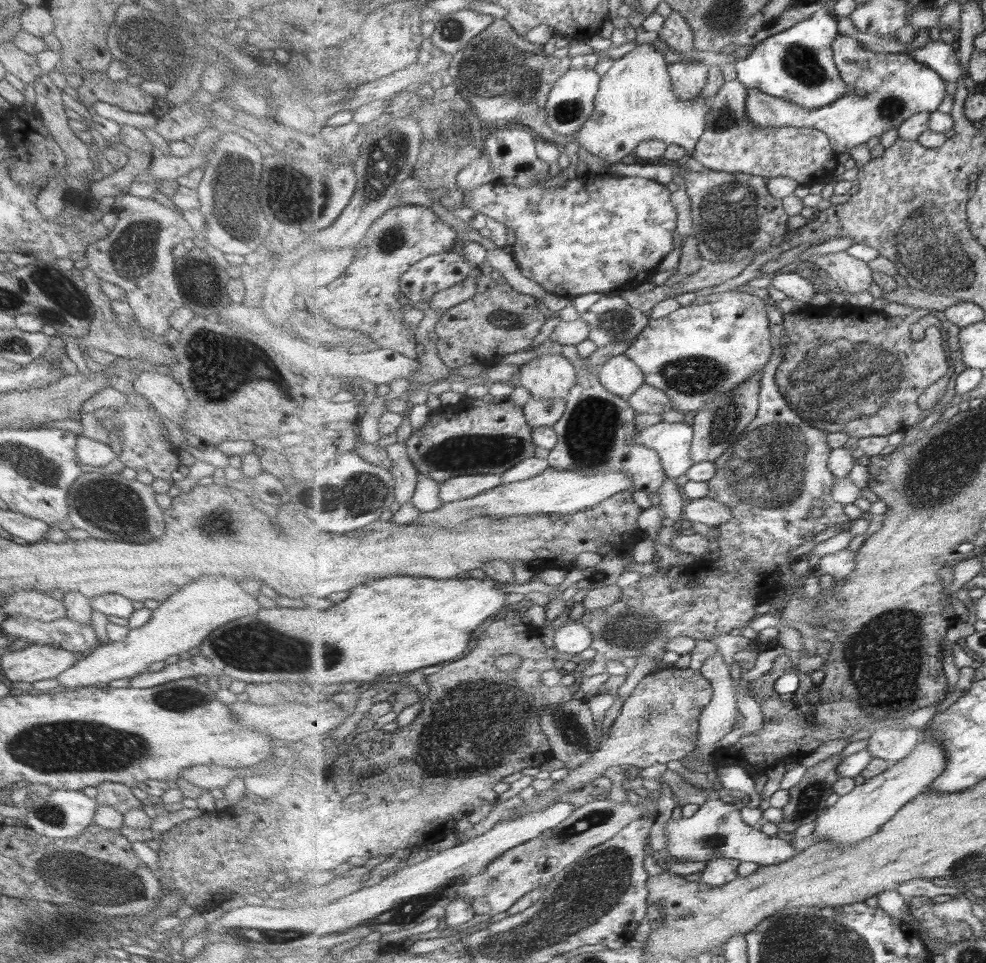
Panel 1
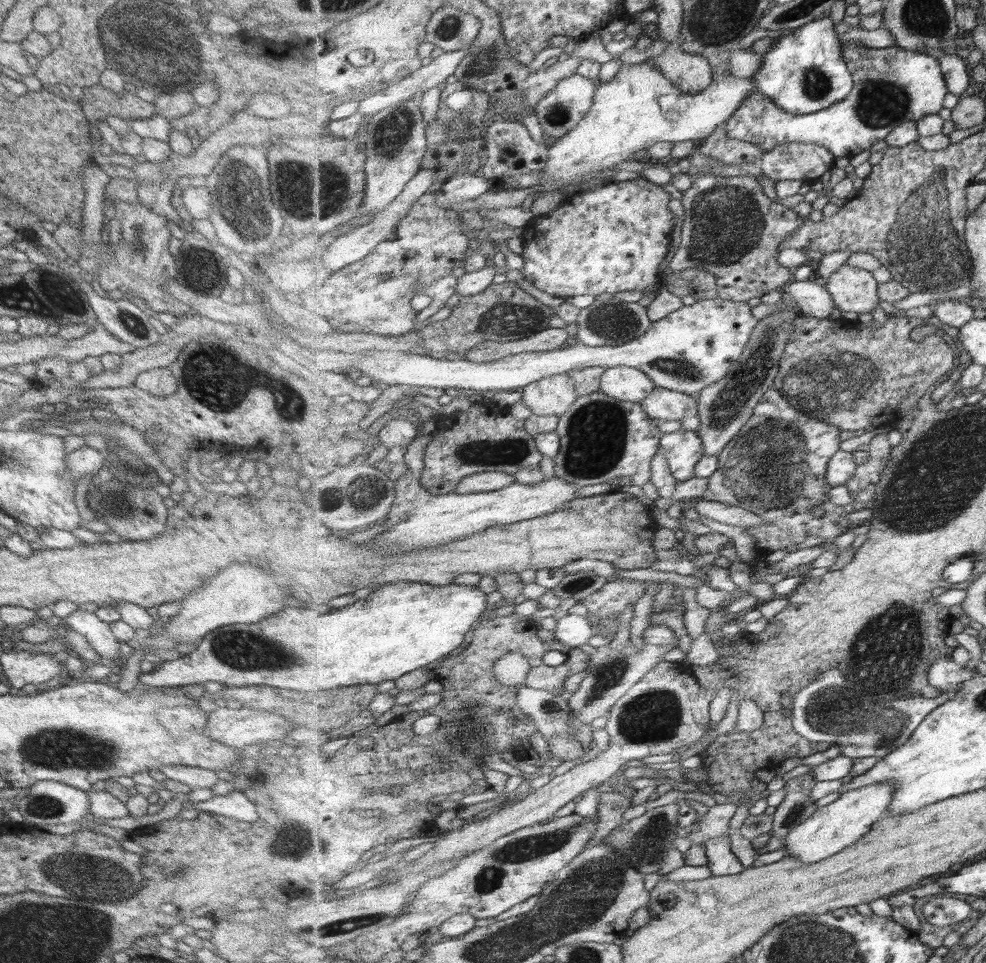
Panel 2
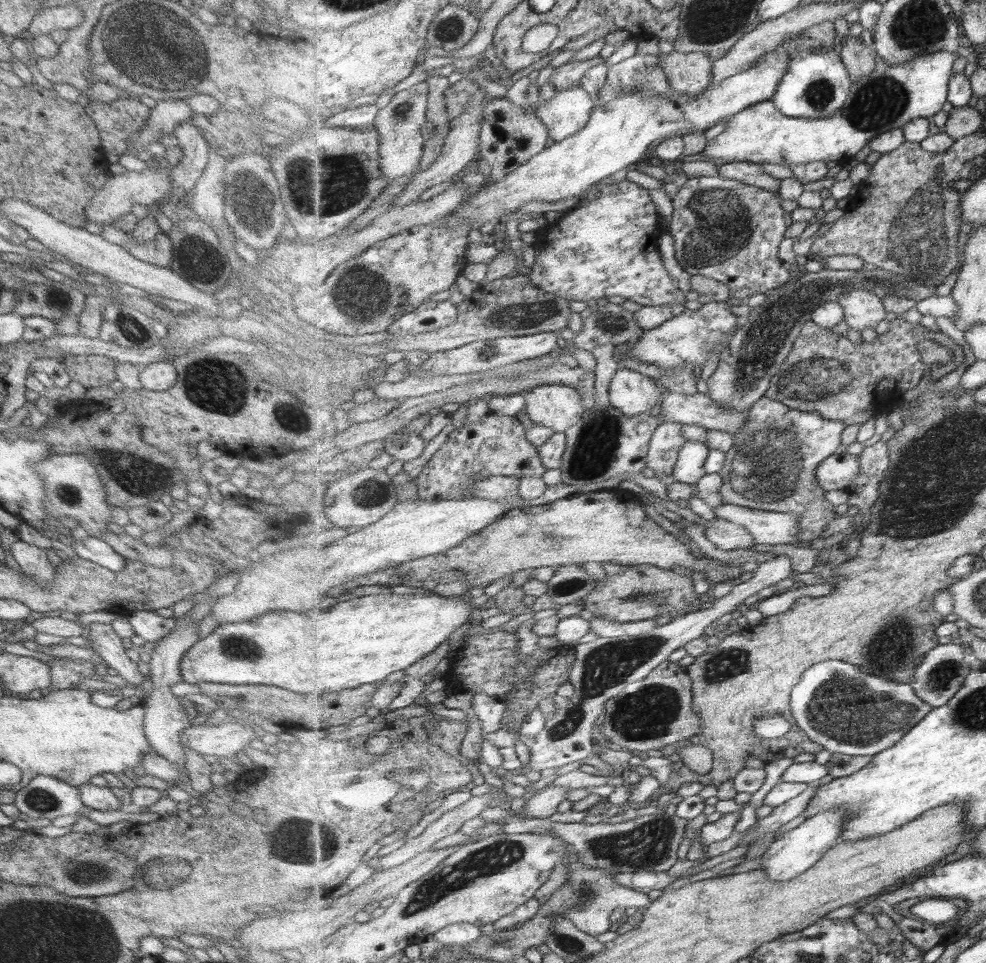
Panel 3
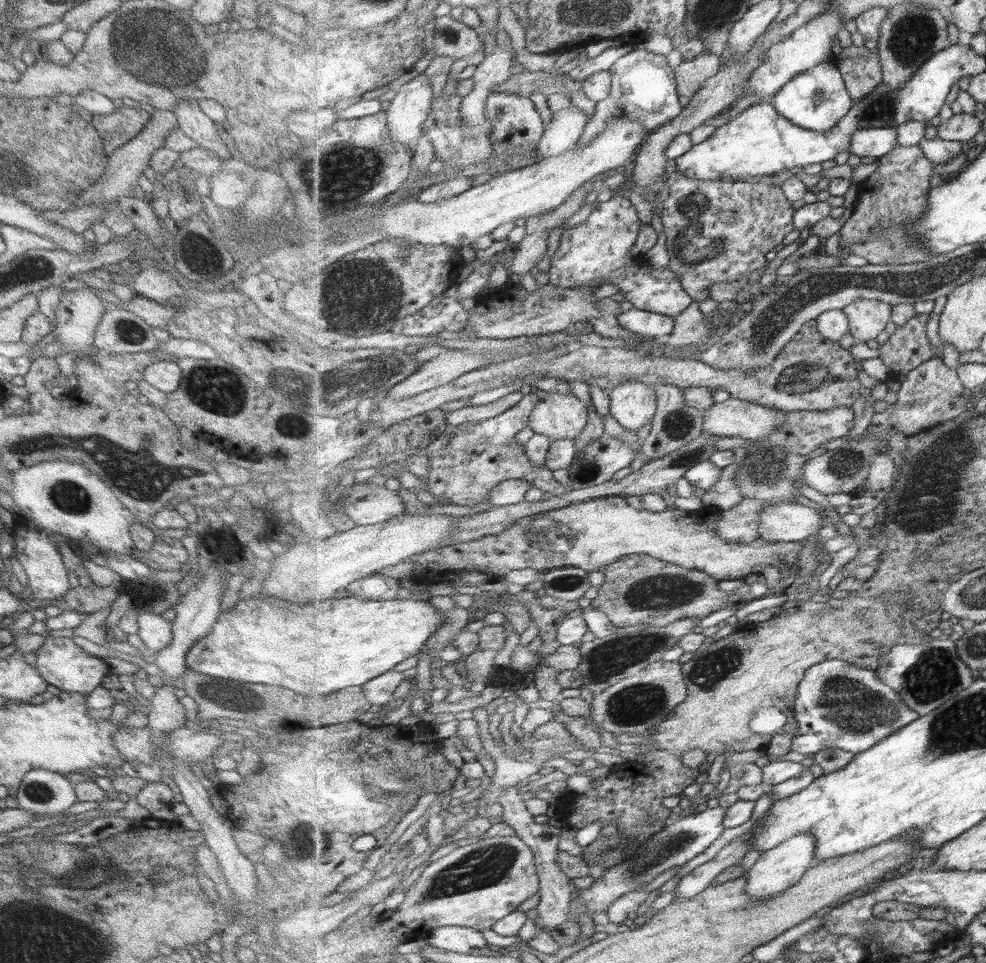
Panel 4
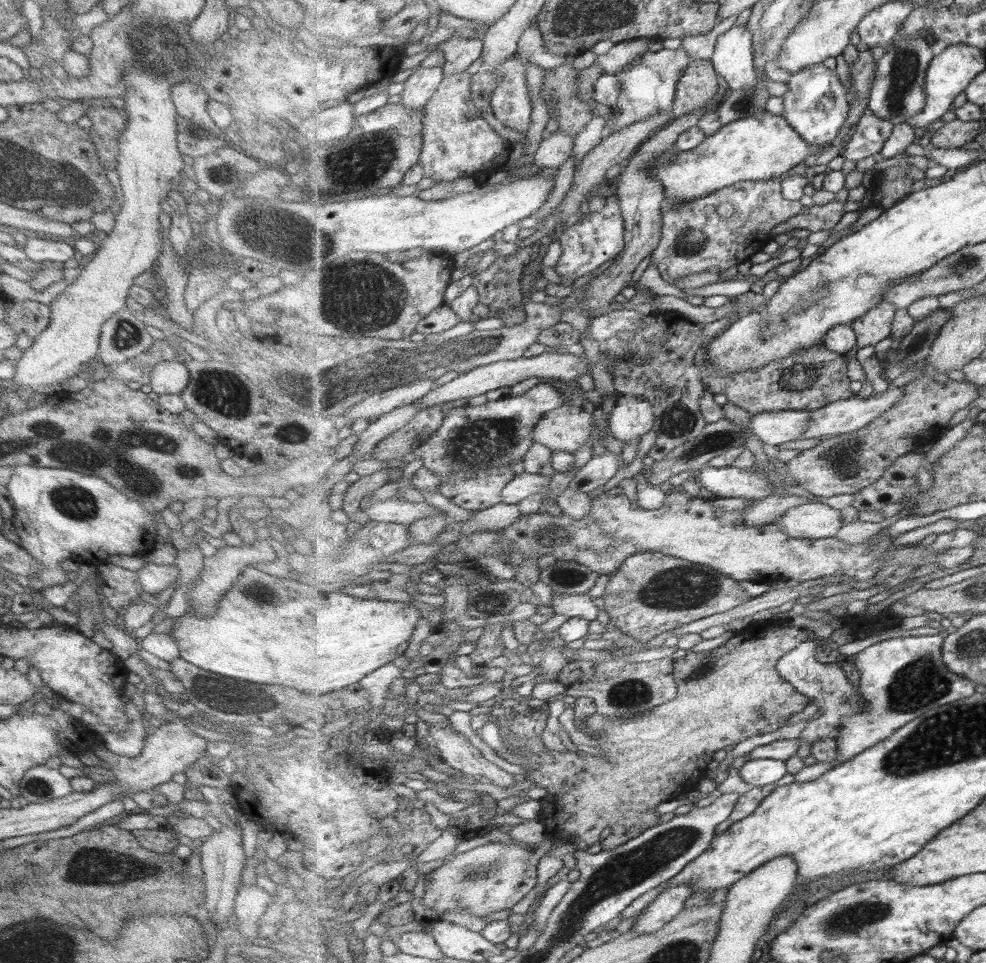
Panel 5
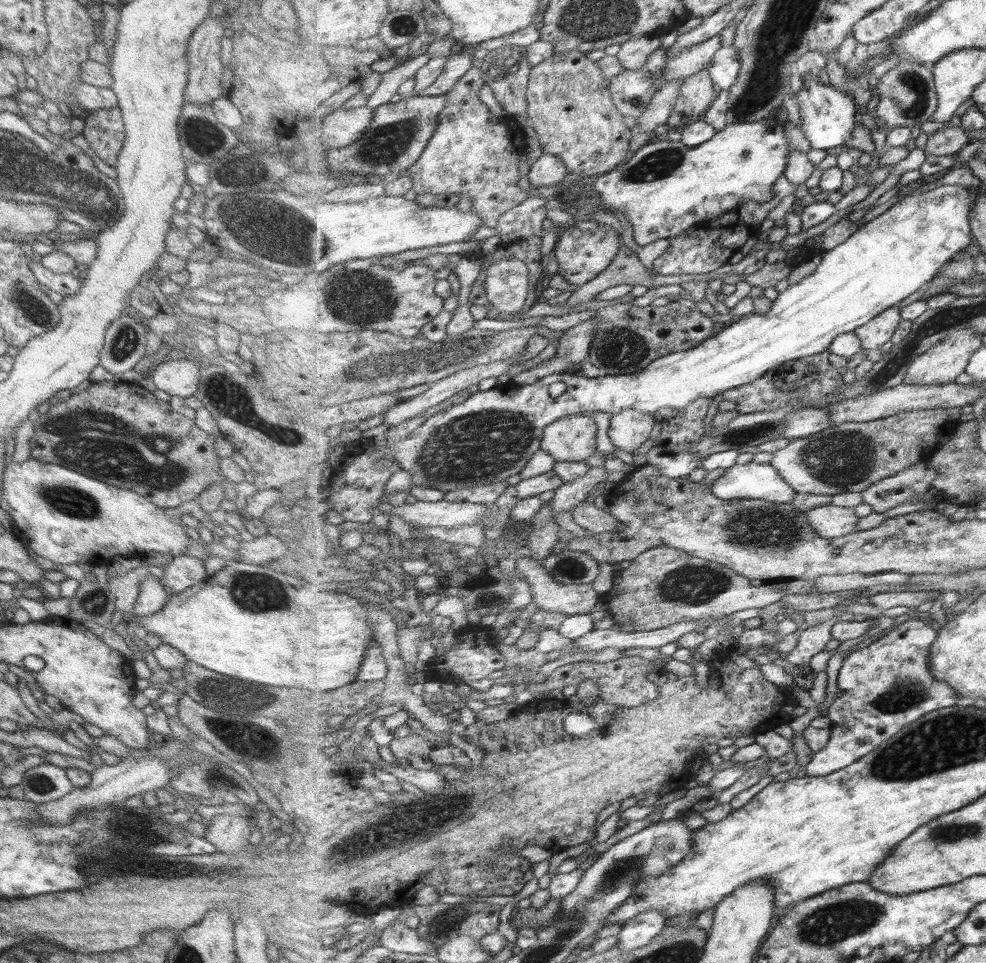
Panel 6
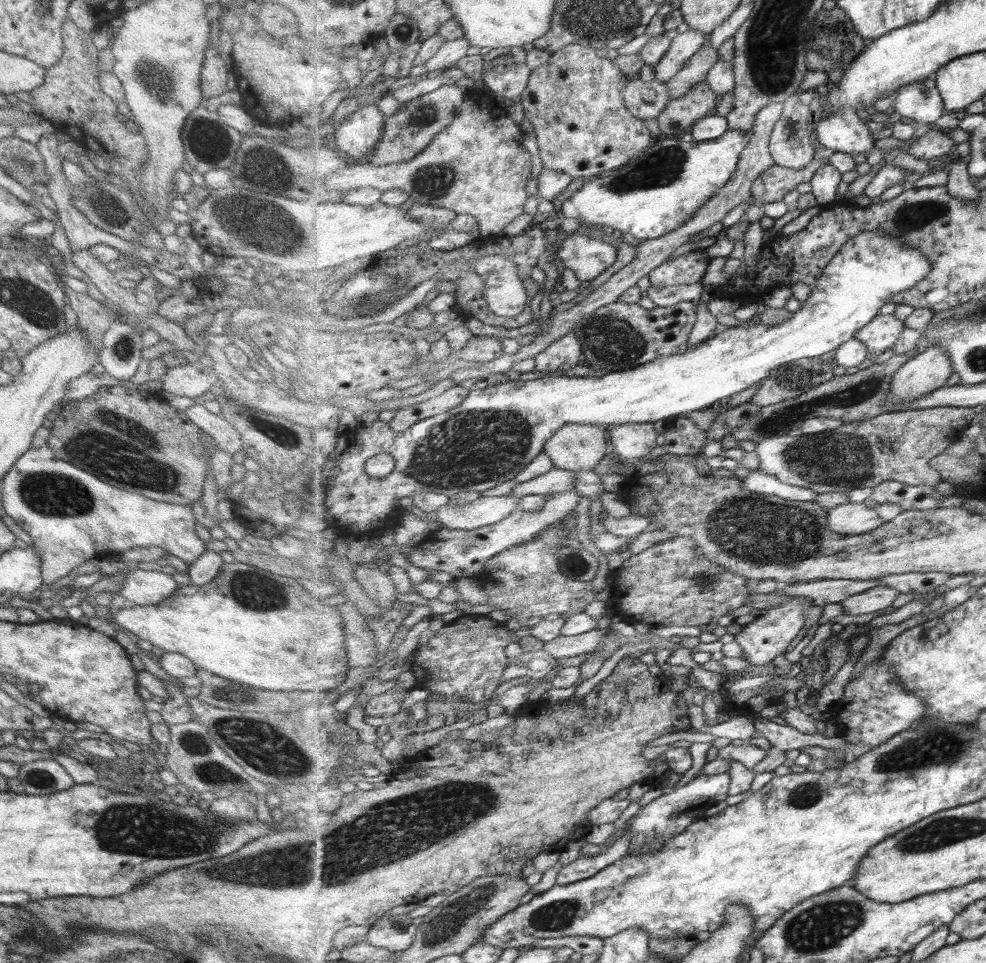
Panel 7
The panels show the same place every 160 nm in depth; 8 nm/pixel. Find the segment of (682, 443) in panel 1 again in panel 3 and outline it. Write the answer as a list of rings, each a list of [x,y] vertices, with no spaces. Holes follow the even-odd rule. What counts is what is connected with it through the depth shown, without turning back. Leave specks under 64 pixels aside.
[[[688,440],[678,452],[680,455],[672,479],[691,486],[697,484],[708,473],[706,463],[711,451],[707,443]]]

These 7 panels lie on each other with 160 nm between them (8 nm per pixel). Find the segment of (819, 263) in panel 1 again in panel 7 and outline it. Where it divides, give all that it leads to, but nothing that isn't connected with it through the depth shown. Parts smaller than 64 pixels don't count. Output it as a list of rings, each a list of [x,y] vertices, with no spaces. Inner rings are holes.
[[[895,314],[877,316],[865,329],[857,332],[856,340],[863,342],[871,354],[883,354],[896,346],[905,328],[904,320],[895,318]]]

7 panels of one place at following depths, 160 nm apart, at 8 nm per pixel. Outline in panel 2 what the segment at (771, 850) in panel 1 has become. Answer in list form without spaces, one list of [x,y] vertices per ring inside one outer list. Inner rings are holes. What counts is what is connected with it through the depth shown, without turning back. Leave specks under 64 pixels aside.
[[[719,804],[709,808],[703,816],[698,816],[696,822],[689,830],[688,840],[695,844],[701,844],[706,848],[706,842],[709,839],[728,836],[729,822],[737,812],[737,804]]]

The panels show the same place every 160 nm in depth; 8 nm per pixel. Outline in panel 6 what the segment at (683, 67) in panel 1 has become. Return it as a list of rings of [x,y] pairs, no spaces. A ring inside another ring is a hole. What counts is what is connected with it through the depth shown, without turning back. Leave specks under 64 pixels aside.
[[[709,70],[688,76],[682,84],[677,104],[672,109],[667,125],[672,130],[680,131],[693,120],[703,118],[719,93]]]

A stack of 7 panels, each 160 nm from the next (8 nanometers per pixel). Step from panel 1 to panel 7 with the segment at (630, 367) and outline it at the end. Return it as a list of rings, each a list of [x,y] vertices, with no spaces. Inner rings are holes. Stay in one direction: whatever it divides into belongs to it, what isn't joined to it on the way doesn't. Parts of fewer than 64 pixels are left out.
[[[652,423],[611,426],[610,443],[622,460],[645,458],[655,450],[659,432]]]

